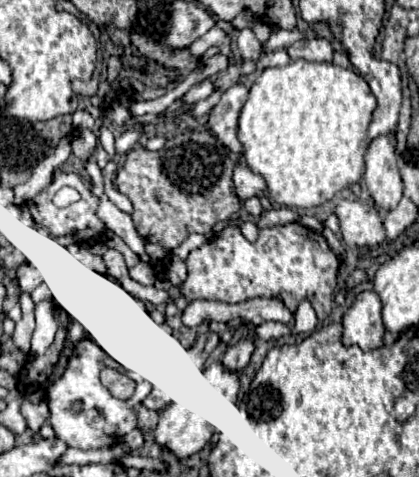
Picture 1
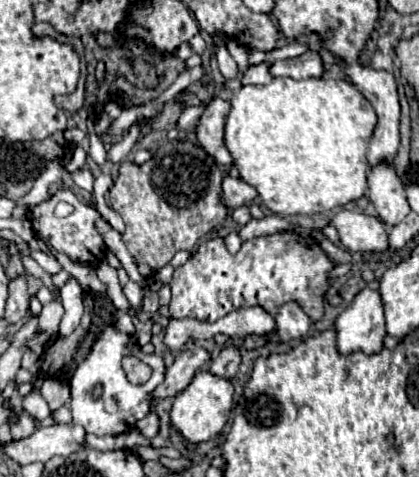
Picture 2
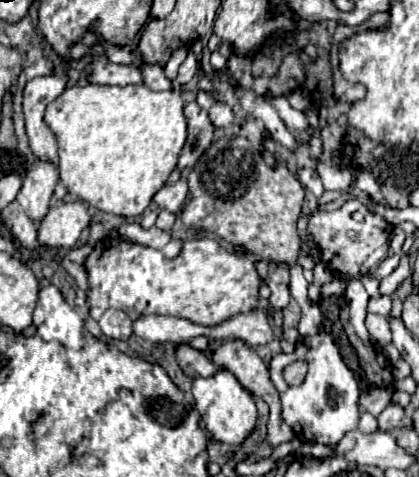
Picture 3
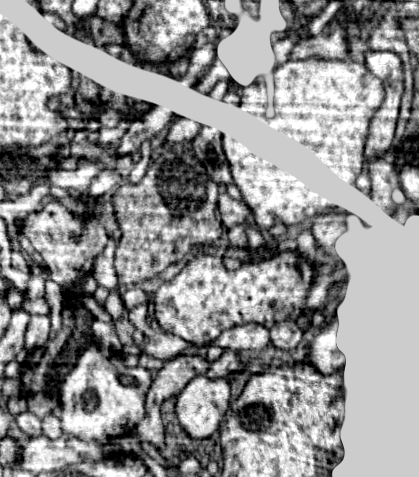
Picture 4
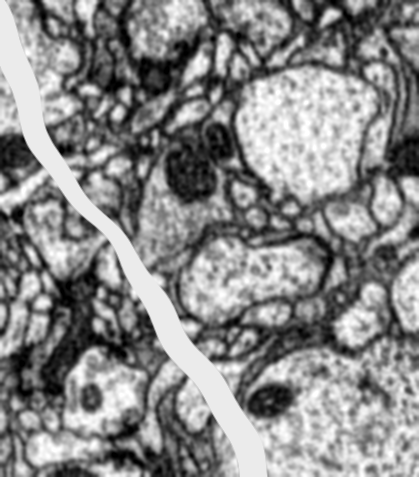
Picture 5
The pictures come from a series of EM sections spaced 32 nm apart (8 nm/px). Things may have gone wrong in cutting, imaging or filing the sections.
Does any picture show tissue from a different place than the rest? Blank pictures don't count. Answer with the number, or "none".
none

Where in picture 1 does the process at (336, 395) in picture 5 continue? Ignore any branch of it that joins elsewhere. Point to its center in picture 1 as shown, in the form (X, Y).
(338, 431)

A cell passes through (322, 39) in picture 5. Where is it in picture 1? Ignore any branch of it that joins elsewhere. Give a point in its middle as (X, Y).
(321, 50)

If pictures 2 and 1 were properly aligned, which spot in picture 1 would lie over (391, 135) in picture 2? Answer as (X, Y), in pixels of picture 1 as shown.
(389, 118)

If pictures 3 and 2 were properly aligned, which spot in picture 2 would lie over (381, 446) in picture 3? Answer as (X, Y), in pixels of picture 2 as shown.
(47, 439)

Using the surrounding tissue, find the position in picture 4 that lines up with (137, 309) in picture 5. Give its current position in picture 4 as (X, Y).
(134, 316)

